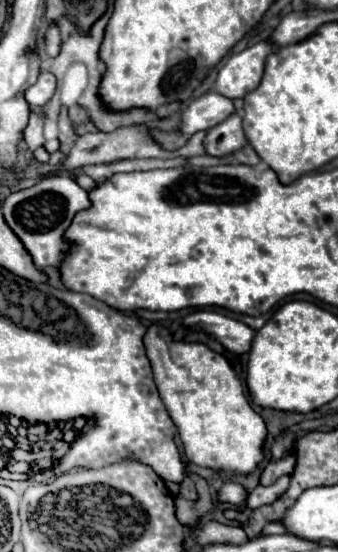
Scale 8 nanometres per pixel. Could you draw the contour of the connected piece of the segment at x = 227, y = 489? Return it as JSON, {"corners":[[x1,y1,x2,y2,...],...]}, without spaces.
{"corners":[[225,482,217,492,217,502,221,502,221,504,239,504,239,502,245,500,245,496,247,496,247,492,245,492,243,486,239,486,235,482]]}

